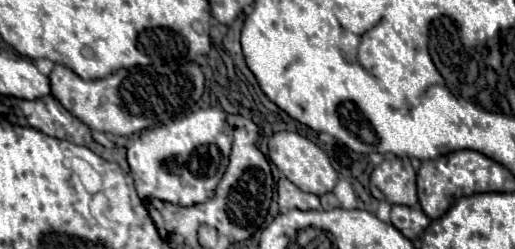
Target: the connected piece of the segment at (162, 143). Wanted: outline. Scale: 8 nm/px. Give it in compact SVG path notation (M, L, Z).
M218 108L196 110L172 122L170 126L162 124L150 130L142 130L128 146L128 166L130 166L130 176L134 180L134 188L140 198L158 198L158 200L180 204L180 206L192 206L192 204L204 202L210 196L214 196L214 188L218 186L228 166L230 146L232 146L232 136L226 122L226 112Z

